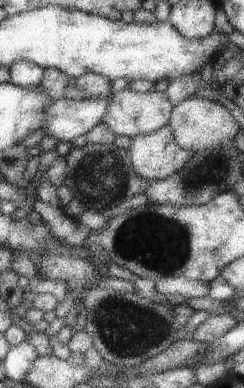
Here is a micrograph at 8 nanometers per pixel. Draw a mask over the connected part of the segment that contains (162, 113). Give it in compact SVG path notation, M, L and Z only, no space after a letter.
M124 89L113 95L103 123L108 125L115 136L128 135L133 137L139 134L148 134L168 124L173 105L164 91L153 90L152 92L136 93Z

